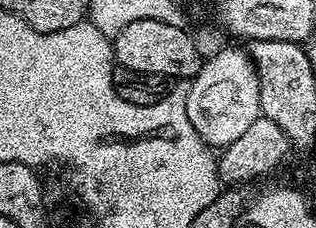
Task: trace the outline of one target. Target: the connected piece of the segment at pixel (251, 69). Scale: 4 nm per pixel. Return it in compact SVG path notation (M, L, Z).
M226 47L223 51L215 53L211 59L207 58L193 79L189 80L186 87L186 104L188 105L188 121L192 121L192 129L200 133L205 143L211 148L221 149L227 147L236 137L241 137L252 121L260 118L260 81L258 80L258 69L253 59L245 50L238 47Z

